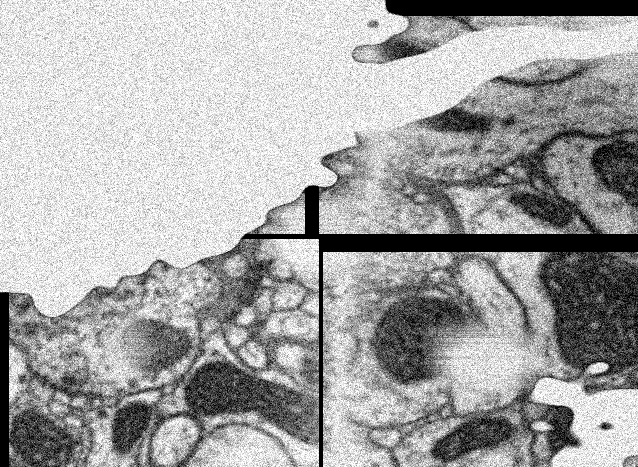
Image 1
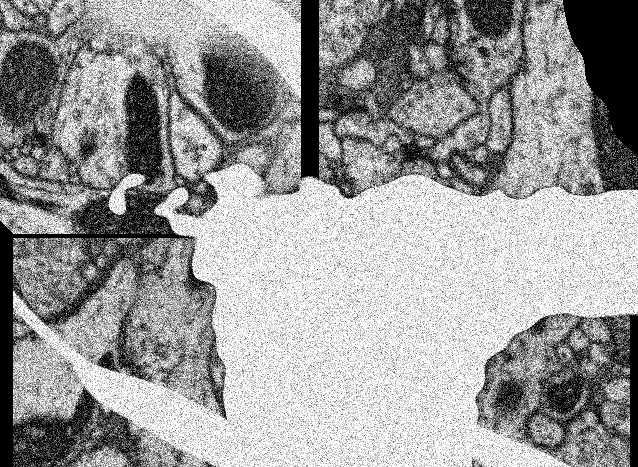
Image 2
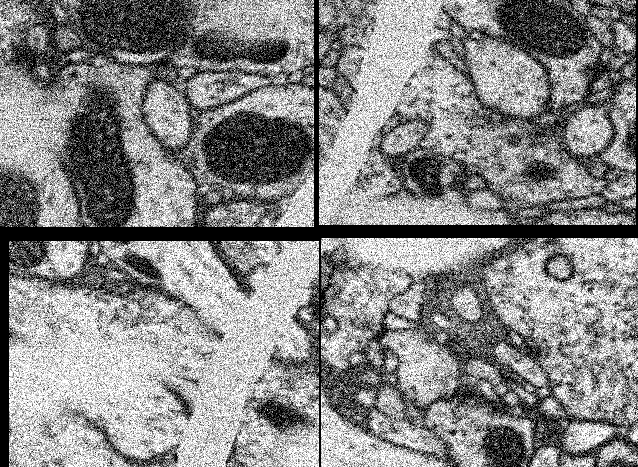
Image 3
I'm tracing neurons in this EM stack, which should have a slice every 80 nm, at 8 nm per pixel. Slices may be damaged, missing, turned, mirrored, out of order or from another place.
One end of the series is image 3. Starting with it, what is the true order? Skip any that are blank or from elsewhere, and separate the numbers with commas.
3, 2, 1

